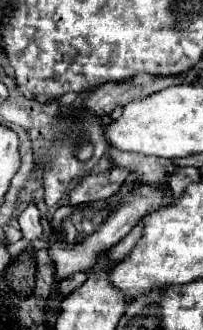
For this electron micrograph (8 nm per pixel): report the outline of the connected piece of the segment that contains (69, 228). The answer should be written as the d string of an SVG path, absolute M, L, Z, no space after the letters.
M109 148L113 164L129 166L133 172L121 186L121 190L99 202L79 204L79 206L59 206L51 218L51 232L47 236L47 252L51 258L51 264L55 268L55 278L65 280L71 278L77 272L91 270L99 256L111 250L121 238L125 238L131 228L149 212L163 206L163 192L157 188L151 188L149 182L167 182L169 176L175 172L175 166L169 160L161 160L155 156L141 156L141 154L119 154L117 150Z

